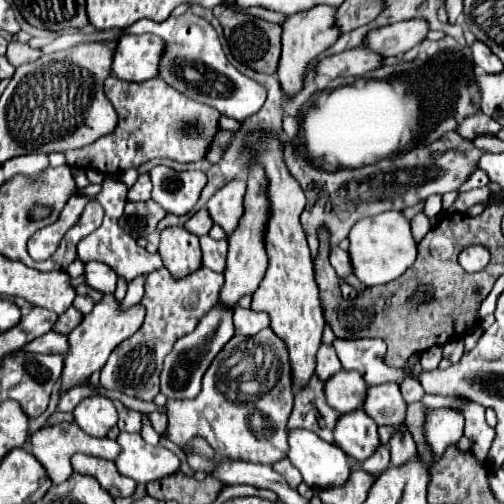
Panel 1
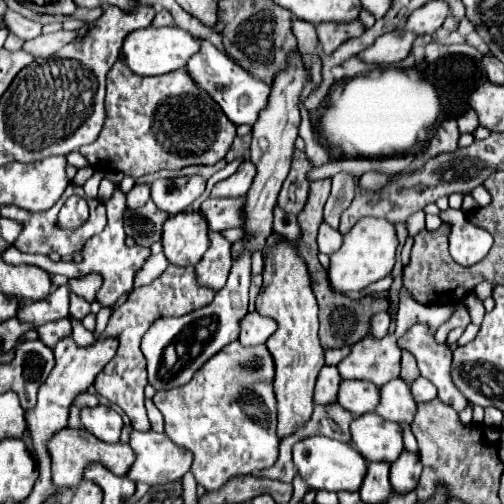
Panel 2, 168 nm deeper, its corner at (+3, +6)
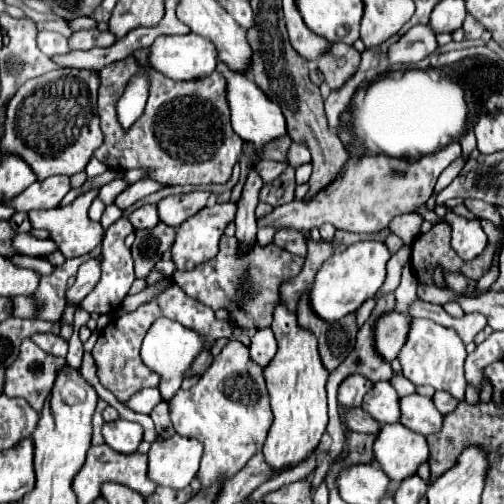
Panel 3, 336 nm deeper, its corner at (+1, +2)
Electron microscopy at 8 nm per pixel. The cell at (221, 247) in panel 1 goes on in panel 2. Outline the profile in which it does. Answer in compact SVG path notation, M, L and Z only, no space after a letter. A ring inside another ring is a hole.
M210 232L210 248L204 254L204 258L194 266L196 268L196 282L200 286L206 286L214 292L218 292L228 278L230 272L230 248L232 244L220 234Z

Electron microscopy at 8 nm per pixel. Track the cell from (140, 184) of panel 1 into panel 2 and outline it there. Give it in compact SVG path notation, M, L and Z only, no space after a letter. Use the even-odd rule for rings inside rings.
M146 184L134 186L134 188L128 192L126 200L128 200L128 208L130 208L130 210L142 208L142 206L150 200L150 186L146 186Z

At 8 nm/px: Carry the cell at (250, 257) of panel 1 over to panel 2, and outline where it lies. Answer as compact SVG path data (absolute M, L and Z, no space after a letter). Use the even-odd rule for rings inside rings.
M294 52L290 56L288 68L284 72L280 72L276 76L276 80L274 80L268 108L264 108L260 112L260 118L258 118L258 122L252 128L252 136L254 138L252 138L252 148L250 148L250 160L258 168L258 174L254 178L252 188L246 194L248 202L246 202L246 208L244 208L244 216L246 216L244 228L252 234L252 238L234 242L232 244L232 254L238 254L240 250L254 252L256 248L264 248L266 238L272 234L272 210L276 206L276 198L278 198L278 192L282 188L282 182L286 180L286 176L290 172L290 162L292 162L292 154L294 154L294 142L298 138L298 126L300 126L298 98L300 98L304 82L310 82L310 76L304 70L302 54Z

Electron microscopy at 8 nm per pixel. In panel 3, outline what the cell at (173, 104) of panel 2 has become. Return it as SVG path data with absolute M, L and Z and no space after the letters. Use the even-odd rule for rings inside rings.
M128 56L124 60L112 62L100 72L102 84L98 96L98 112L104 144L94 150L94 158L116 172L146 168L148 172L144 178L156 180L162 186L224 184L230 178L232 168L242 152L242 138L238 138L230 126L230 110L222 76L212 72L202 80L176 82L158 76L154 70L146 70L150 82L146 110L128 130L124 130L116 116L116 104L124 94L128 80L132 80L142 70L146 68L142 68L134 56Z

